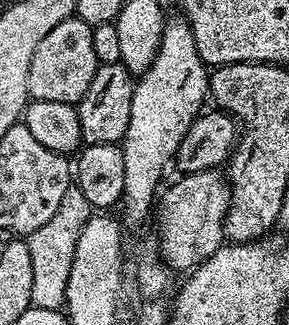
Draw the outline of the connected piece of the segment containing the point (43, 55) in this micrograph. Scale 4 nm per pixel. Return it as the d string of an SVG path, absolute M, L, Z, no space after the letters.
M72 17L61 21L57 29L49 29L49 33L41 37L41 45L37 45L37 53L33 53L33 61L29 65L27 94L32 100L78 104L85 89L89 89L89 81L93 81L93 73L100 65L97 53L93 53L91 29L85 21Z

